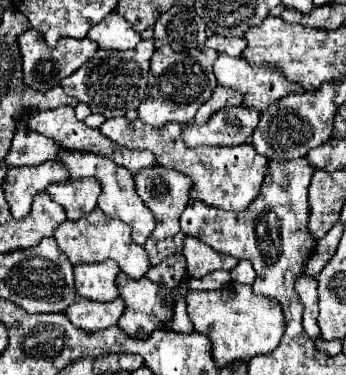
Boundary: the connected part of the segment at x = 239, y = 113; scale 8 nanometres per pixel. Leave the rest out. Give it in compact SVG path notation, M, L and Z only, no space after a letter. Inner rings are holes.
M223 107L209 117L207 123L183 125L183 141L187 147L199 145L241 145L251 137L259 121L259 111L249 107Z

